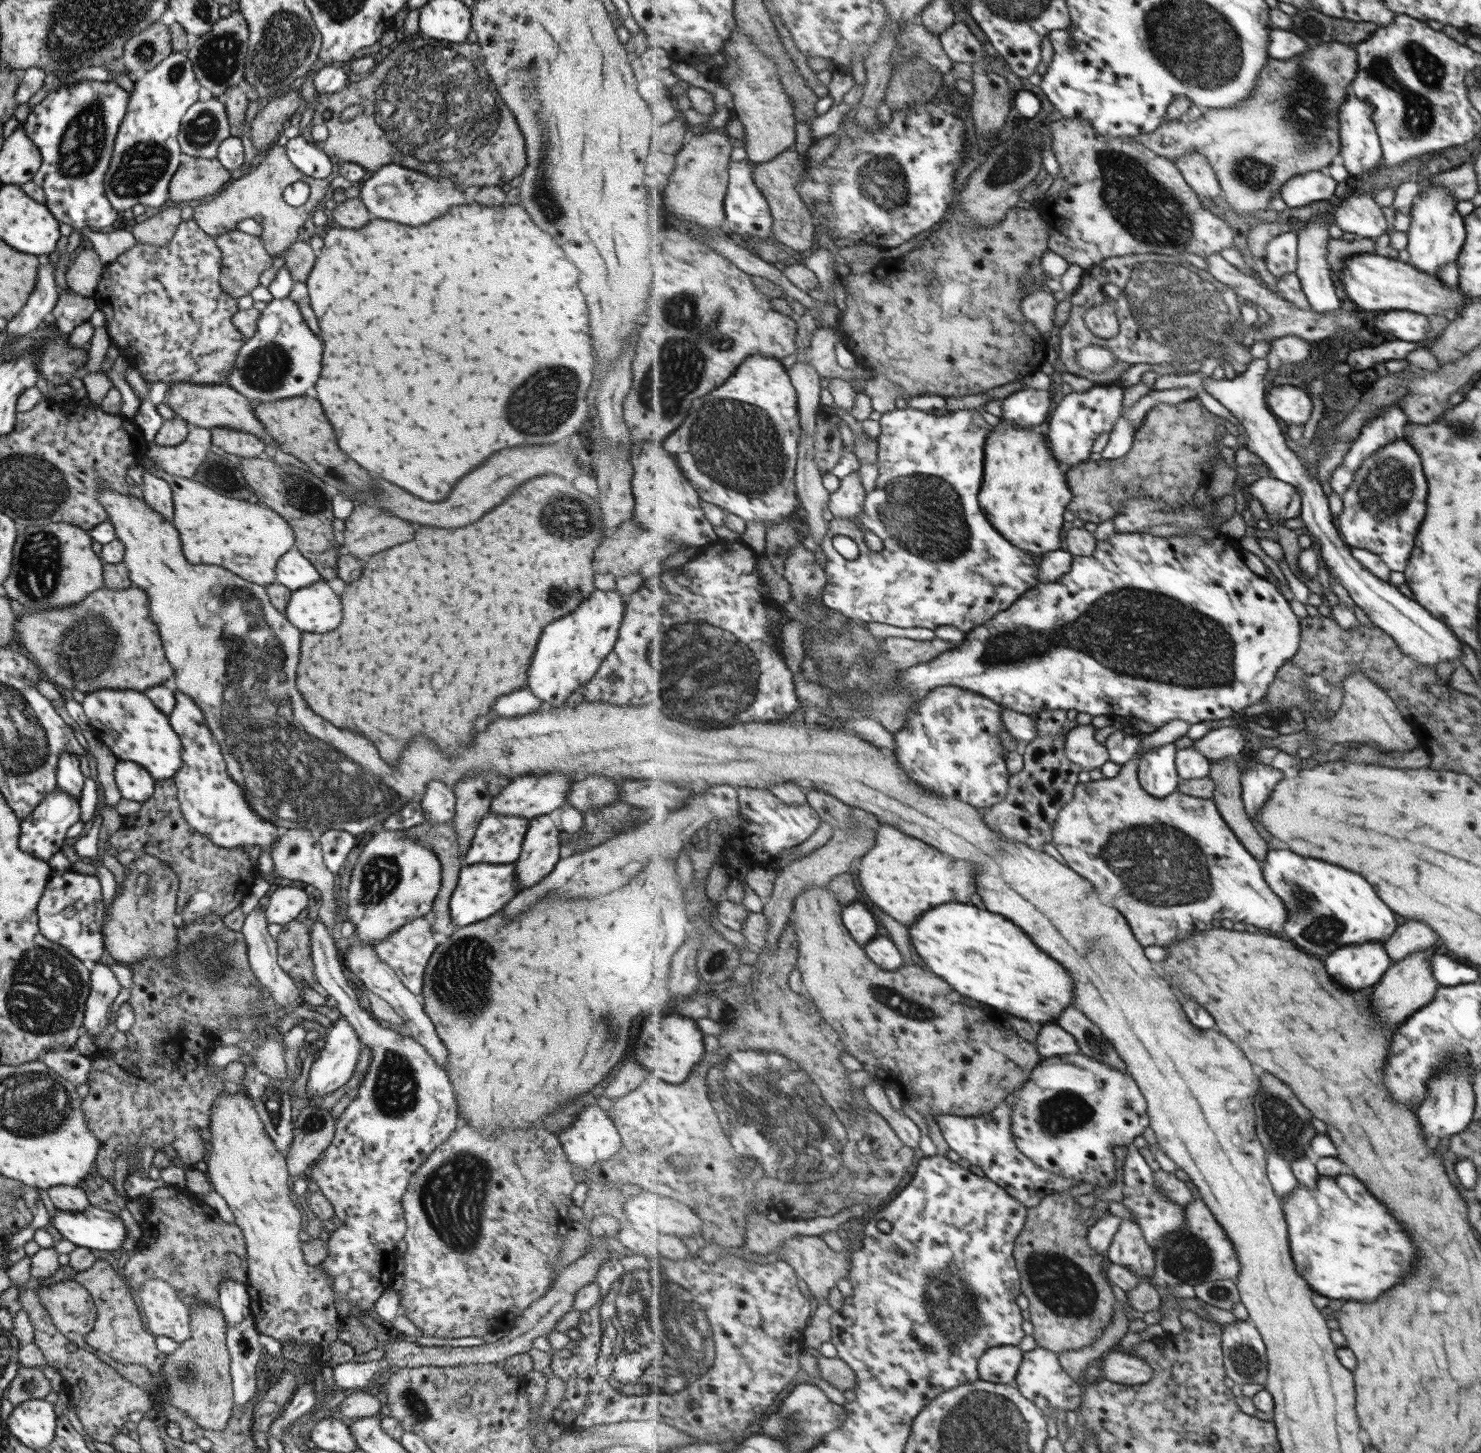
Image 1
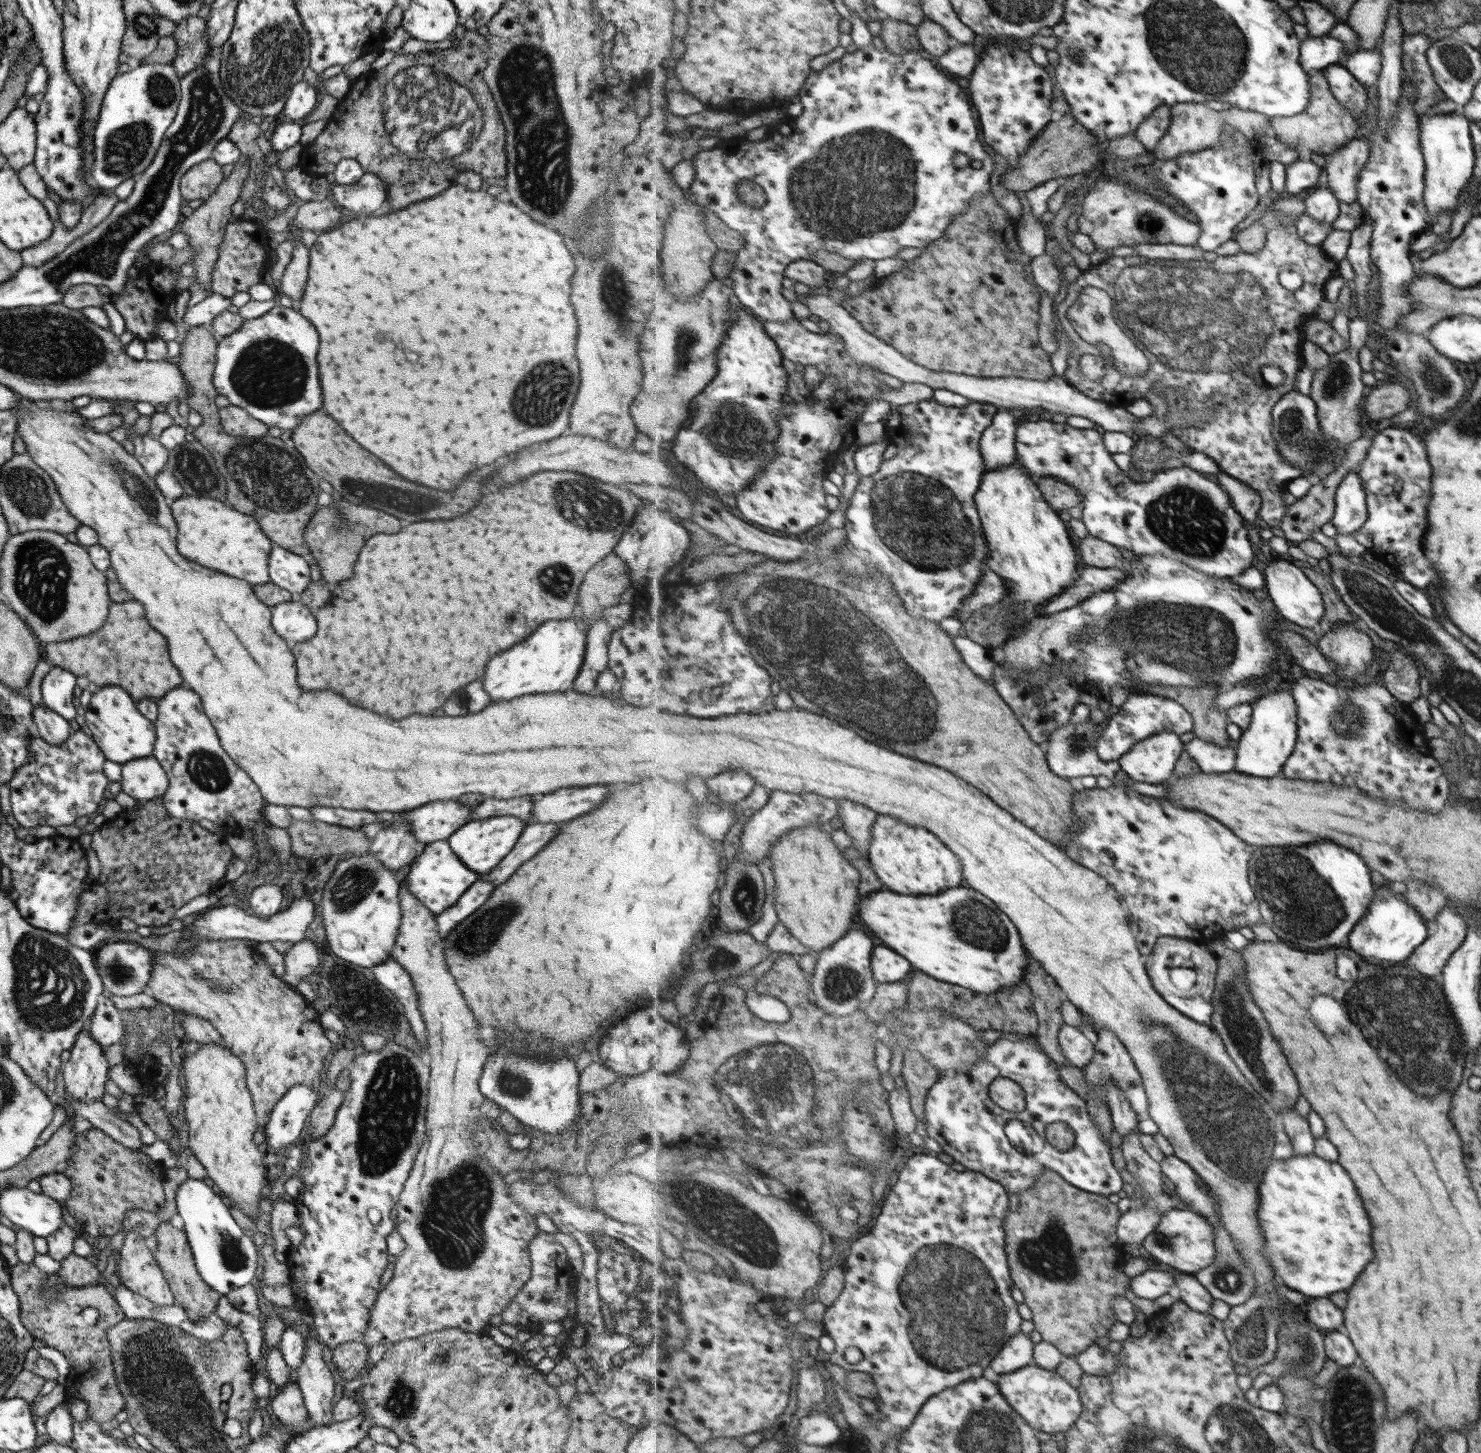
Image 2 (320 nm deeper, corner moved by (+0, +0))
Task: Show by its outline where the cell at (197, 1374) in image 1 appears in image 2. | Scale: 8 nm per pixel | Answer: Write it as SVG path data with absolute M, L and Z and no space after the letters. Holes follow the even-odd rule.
M163 1222L156 1228L154 1239L156 1239L155 1260L168 1281L176 1306L182 1308L191 1318L191 1321L199 1321L208 1315L214 1314L222 1295L216 1293L200 1277L183 1230L174 1228L170 1222Z

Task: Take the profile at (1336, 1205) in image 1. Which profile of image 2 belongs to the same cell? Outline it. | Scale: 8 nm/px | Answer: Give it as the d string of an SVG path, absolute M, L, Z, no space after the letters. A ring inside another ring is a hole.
M1315 1152L1308 1156L1296 1154L1286 1160L1275 1158L1266 1171L1260 1196L1259 1217L1268 1255L1290 1288L1316 1298L1348 1290L1364 1266L1372 1260L1370 1220L1350 1176L1340 1164L1316 1156Z

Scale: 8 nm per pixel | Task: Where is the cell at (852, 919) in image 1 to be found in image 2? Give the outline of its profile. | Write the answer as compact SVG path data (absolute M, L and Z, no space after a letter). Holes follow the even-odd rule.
M854 930L840 939L834 946L826 949L819 957L816 972L810 976L814 992L811 1000L829 1014L848 1016L860 1013L864 1002L873 1001L879 990L879 981L875 978L873 959L875 958L876 940L862 932Z

